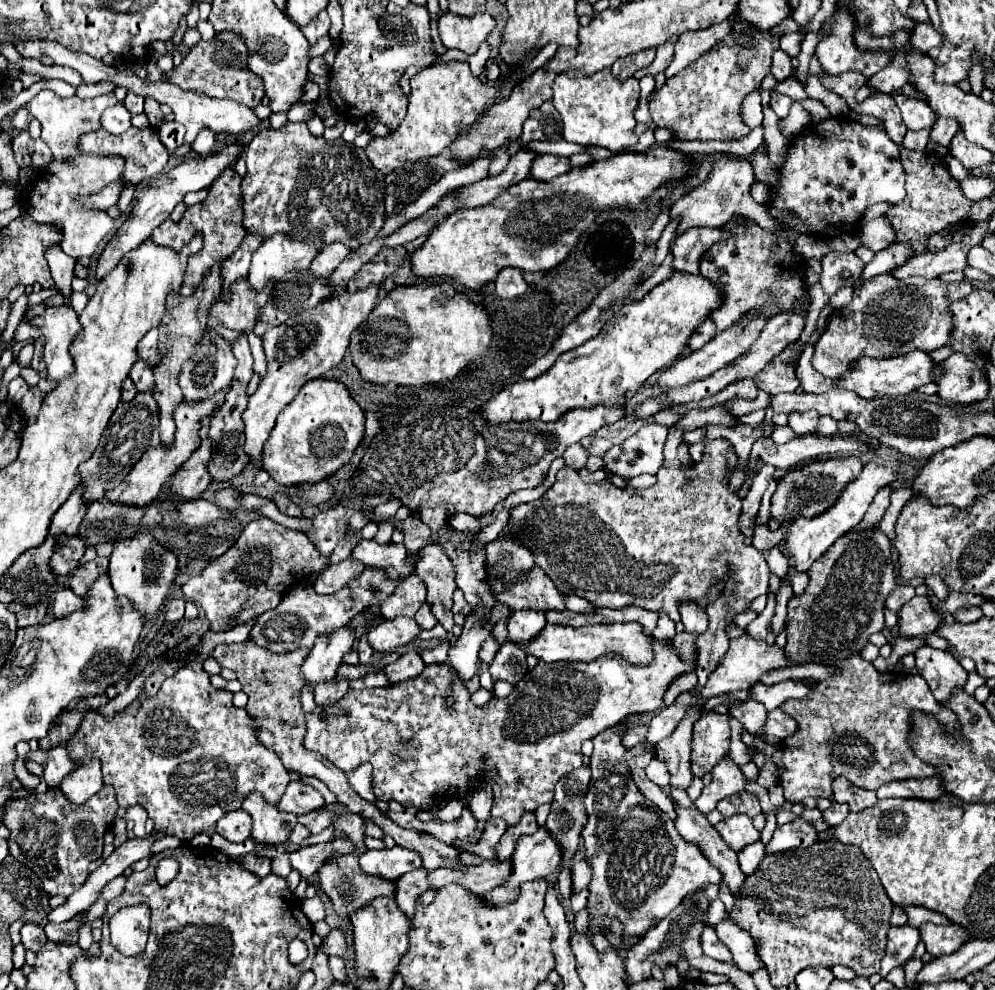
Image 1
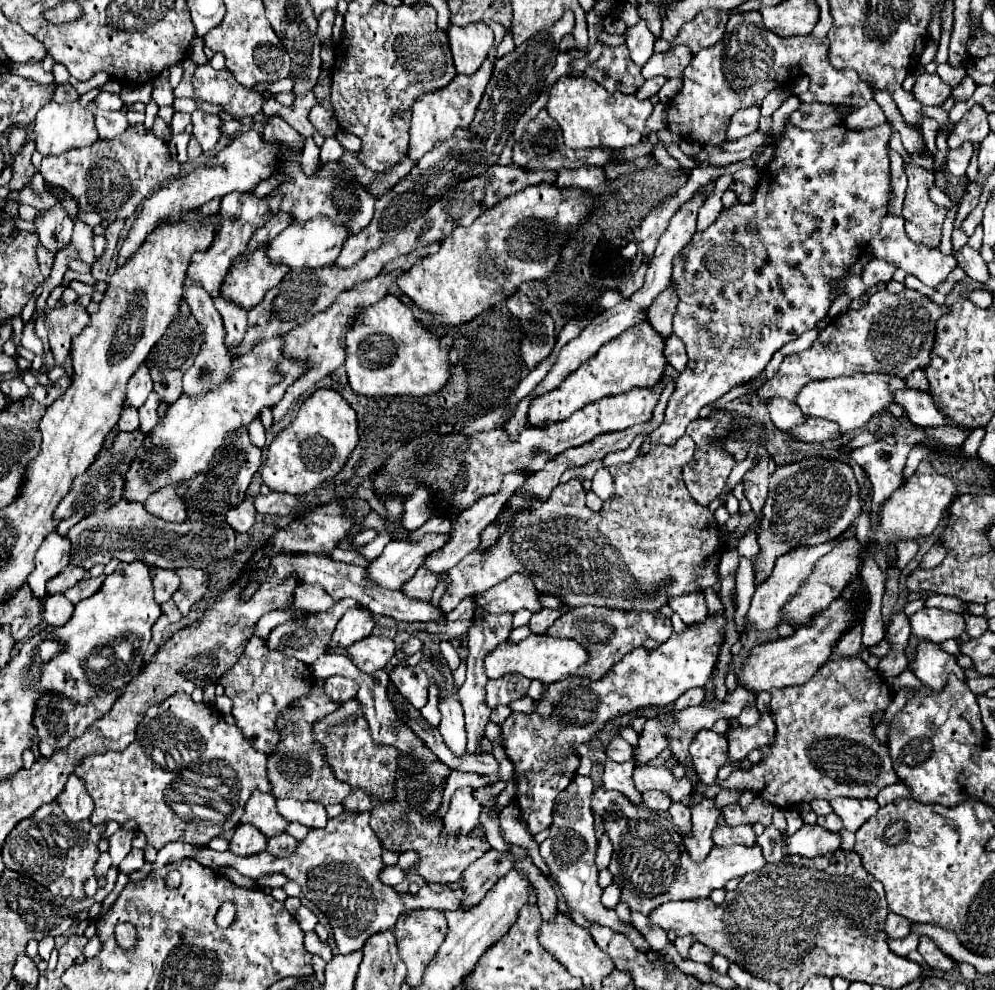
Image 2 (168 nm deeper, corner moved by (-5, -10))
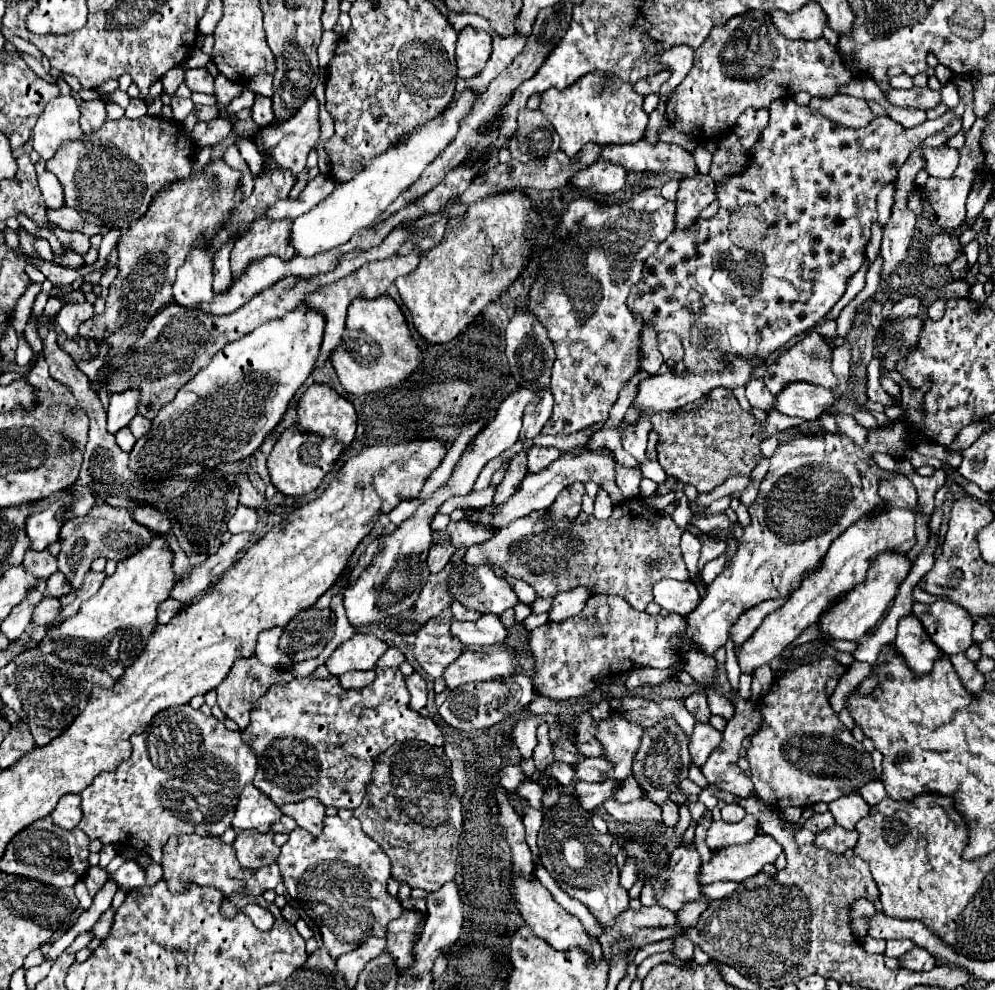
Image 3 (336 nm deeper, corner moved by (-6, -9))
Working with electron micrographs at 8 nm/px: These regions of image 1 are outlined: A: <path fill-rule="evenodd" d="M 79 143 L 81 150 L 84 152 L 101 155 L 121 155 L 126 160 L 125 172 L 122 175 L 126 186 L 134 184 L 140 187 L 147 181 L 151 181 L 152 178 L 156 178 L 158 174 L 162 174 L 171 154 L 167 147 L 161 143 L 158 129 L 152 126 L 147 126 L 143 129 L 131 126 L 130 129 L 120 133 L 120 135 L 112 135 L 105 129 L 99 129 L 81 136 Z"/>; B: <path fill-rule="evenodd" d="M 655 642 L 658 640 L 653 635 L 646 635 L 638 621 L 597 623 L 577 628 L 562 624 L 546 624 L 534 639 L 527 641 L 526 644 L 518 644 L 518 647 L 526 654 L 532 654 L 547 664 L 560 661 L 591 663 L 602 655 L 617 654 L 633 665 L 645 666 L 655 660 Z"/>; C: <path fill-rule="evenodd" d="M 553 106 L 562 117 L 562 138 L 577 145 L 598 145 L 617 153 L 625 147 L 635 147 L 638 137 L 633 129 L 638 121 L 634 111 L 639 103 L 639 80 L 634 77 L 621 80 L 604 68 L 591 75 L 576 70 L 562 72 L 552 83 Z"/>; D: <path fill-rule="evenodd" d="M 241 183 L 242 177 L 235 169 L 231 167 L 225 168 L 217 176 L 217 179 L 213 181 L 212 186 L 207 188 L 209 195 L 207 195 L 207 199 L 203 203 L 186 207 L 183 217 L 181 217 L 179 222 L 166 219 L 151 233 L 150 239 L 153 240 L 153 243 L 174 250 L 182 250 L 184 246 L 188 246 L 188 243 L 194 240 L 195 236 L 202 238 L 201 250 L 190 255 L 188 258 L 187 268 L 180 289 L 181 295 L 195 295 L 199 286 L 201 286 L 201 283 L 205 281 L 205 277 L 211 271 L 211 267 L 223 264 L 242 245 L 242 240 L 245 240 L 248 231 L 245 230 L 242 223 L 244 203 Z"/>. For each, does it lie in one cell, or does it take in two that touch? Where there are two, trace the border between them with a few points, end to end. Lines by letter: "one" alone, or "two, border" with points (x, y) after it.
A: one
B: one
C: one
D: one

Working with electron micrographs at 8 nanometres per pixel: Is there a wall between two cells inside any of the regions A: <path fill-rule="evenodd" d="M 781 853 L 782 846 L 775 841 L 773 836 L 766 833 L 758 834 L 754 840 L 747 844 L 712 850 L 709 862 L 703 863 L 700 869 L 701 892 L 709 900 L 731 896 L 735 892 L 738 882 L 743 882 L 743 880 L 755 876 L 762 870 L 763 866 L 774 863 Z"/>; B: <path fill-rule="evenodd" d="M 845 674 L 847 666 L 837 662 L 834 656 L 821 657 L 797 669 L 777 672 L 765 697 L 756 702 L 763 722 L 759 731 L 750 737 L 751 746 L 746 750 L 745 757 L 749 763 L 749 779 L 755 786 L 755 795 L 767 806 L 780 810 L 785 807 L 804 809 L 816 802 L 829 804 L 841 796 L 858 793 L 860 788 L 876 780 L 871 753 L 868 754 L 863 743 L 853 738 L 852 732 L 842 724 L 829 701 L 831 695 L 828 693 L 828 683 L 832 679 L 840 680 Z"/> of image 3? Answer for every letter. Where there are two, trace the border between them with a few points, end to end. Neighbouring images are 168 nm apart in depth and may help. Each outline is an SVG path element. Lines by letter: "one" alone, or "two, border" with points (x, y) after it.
A: two, border (736, 883), (731, 879), (722, 879), (702, 885)
B: one

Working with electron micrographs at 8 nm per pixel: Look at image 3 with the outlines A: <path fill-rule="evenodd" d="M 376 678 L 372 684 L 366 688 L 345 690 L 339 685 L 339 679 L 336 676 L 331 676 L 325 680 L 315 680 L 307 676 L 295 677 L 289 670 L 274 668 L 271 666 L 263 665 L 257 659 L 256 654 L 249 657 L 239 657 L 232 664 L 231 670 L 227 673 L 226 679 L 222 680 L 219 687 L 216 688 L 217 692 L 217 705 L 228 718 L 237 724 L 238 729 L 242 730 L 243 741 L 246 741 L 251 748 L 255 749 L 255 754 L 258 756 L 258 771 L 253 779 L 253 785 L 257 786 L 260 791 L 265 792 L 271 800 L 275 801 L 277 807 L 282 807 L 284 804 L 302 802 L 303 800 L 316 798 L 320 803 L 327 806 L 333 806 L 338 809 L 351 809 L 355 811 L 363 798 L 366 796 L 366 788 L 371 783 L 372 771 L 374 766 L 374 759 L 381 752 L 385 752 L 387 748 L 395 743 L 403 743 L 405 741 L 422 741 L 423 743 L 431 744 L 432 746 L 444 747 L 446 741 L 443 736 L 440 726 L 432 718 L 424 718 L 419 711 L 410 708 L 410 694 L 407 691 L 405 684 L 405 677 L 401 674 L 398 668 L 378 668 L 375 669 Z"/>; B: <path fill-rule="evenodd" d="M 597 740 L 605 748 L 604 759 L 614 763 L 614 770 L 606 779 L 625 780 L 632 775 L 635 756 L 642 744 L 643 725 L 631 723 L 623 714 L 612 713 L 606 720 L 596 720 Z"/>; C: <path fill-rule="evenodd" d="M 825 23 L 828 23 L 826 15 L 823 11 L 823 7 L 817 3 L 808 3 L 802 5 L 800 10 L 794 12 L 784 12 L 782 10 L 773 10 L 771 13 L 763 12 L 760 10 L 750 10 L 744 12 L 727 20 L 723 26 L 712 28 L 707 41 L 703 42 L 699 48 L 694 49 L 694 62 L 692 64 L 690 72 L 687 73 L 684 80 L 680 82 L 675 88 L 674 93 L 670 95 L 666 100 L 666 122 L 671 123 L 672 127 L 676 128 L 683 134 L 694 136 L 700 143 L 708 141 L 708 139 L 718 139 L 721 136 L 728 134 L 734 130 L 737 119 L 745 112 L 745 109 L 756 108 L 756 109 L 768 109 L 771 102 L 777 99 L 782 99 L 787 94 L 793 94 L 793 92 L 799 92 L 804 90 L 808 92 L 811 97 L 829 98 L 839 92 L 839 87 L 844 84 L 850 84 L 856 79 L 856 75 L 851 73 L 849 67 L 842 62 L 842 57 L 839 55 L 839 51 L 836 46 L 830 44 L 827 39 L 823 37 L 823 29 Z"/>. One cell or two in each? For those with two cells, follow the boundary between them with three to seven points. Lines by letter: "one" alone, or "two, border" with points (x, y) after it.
A: two, border (294, 678), (287, 683), (275, 684), (253, 704), (249, 714), (249, 725), (242, 731)
B: one
C: two, border (770, 13), (770, 21), (774, 28), (789, 39), (814, 39), (822, 35)

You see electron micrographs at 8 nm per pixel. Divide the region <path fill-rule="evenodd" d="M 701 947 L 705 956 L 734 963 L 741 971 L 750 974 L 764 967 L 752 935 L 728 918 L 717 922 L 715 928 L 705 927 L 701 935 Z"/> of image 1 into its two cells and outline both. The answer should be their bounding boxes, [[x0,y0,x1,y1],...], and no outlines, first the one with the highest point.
[[714,918,764,974],[701,926,734,963]]

